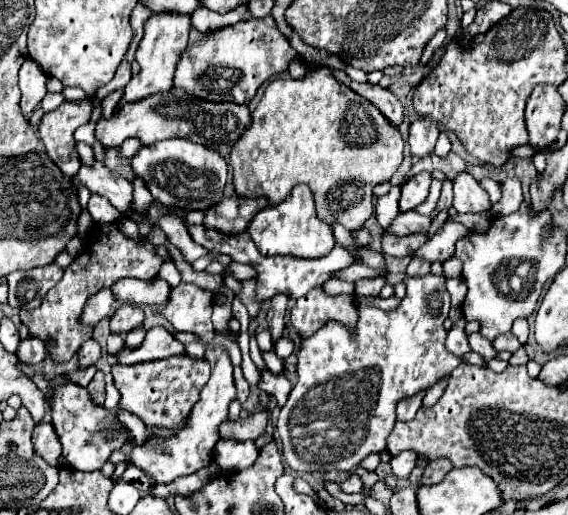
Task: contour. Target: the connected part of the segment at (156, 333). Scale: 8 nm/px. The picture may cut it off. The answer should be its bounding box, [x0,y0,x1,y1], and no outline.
[116,327,186,365]

